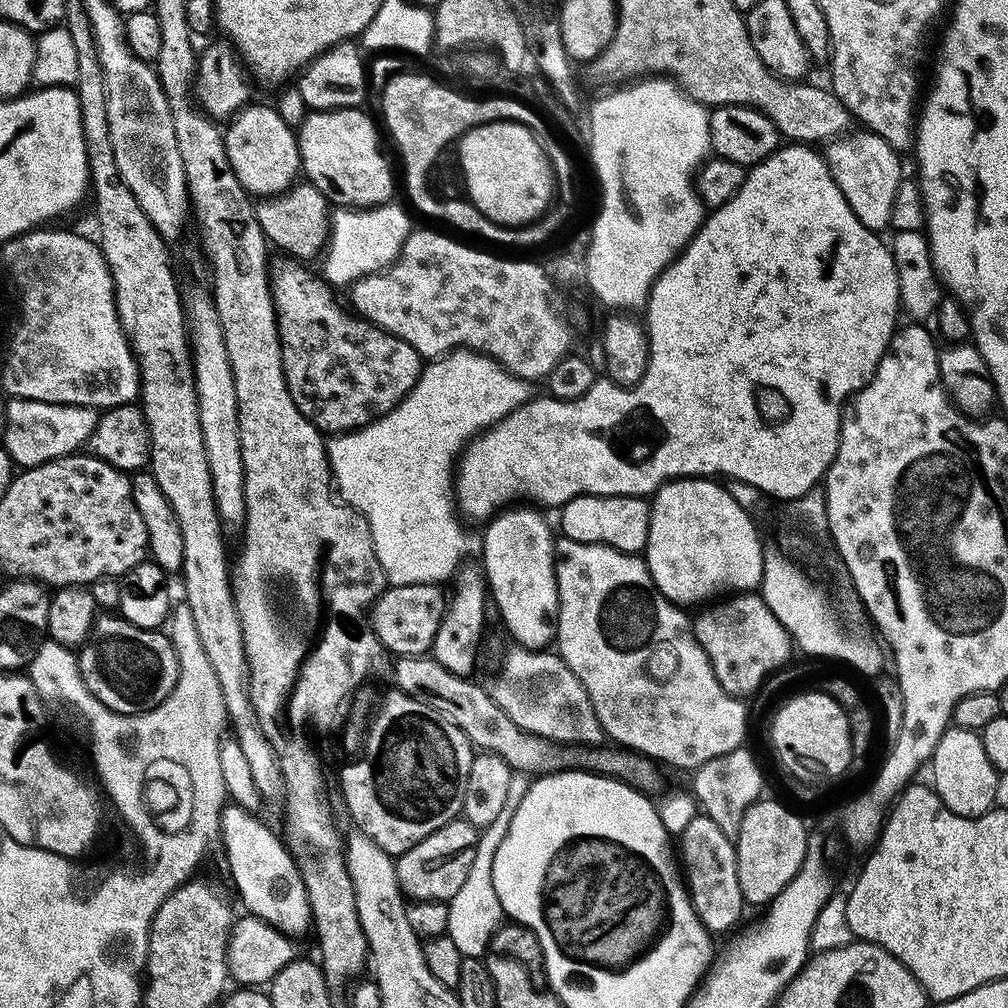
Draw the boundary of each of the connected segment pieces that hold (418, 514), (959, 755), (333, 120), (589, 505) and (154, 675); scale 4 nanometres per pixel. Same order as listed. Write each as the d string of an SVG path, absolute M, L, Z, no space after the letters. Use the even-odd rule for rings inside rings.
M457 350L425 363L416 385L390 414L376 417L365 428L333 435L327 441L328 465L332 468L335 491L339 499L366 518L385 581L402 586L443 585L451 581L461 564L483 553L483 539L464 528L465 521L458 515L454 473L464 445L533 399L532 388L529 381L519 380L489 356Z
M948 727L942 738L938 738L938 746L934 746L931 768L931 787L936 789L938 798L954 814L974 817L993 811L994 786L998 786L998 773L990 758L986 758L986 746L982 746L979 732Z
M363 107L335 108L333 112L309 111L296 132L300 167L307 183L322 190L326 199L336 206L376 208L393 199L392 168L380 149L376 124L364 111Z
M579 496L559 509L563 539L583 544L605 544L620 552L643 553L648 544L650 504L639 496Z
M119 614L97 615L92 632L79 649L78 667L90 694L123 716L154 710L174 690L180 673L176 647L163 631L139 628Z

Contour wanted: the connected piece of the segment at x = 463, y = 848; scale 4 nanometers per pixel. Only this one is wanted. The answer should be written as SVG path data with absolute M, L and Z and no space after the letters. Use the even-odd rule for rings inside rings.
M457 818L416 843L396 860L401 891L412 900L448 902L460 890L474 860L479 833L468 821Z

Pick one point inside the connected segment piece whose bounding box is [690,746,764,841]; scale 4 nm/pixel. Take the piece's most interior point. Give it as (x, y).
(725, 787)

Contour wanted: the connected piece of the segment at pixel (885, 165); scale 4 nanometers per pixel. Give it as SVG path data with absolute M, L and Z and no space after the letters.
M859 131L845 134L827 145L828 169L838 190L842 190L842 198L850 202L850 210L858 214L862 226L880 234L883 233L884 227L887 229L892 223L890 210L894 206L894 194L898 194L898 186L902 179L901 157L885 140L878 138L873 132Z

